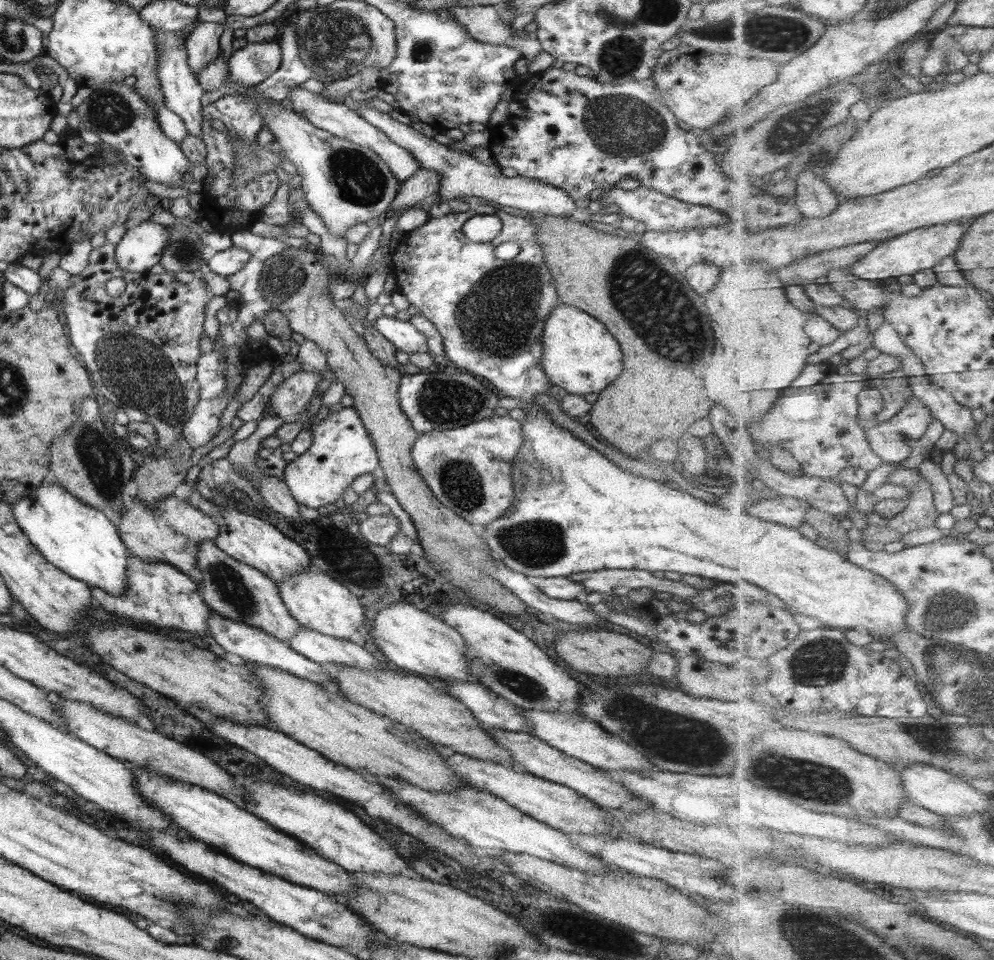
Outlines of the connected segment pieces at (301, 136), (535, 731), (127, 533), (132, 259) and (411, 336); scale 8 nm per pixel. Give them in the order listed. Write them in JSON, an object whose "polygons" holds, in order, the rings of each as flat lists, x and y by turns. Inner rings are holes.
{"polygons":[[[219,53,217,58,206,64,197,73,200,87,206,93,221,91,221,98,245,97,256,102,254,108,264,118,264,126,270,128,274,142,279,150,297,168,302,177,301,187,304,200,316,214,320,215,330,229,340,237,346,236,346,229,372,218,385,216,390,204,398,194,401,182,394,173,372,150,359,144,330,134,321,128,316,128,308,119,288,111,280,101,269,100,260,92,255,92,255,86,235,86,230,77,229,58]],[[520,707,518,710,528,718,528,730,526,730,528,733,561,750,564,754,592,765,594,768,598,767,610,771,628,770,636,771,636,773,657,768,644,754,640,754,638,750,626,744,624,740,620,740,618,736,606,732,597,722,592,722,588,718,583,719,580,717,580,713,526,710]],[[166,496,151,504,141,502,137,498,128,499,129,508,125,508,119,515,117,532,122,542,129,550,129,554,142,558,145,562,162,562,175,566,183,574,192,577,196,584,202,581,202,576,197,570,196,556,200,541,214,540,219,529,213,518,194,508,189,503,185,504,176,496]],[[144,221,128,229,115,245,114,260,120,269,142,273,160,262,168,242,166,226]],[[383,315,372,323,377,332,390,341,397,350,403,350,408,354,429,352,427,336,420,332,412,322]]]}

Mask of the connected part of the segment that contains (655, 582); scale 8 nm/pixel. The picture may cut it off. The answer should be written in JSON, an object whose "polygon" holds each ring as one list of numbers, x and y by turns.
{"polygon":[[598,570,572,574,568,578,584,584,588,592,601,592,607,595,628,596,629,590,634,590,634,588,651,588,655,592,676,594,683,599,700,593,700,590,682,580,658,578,646,570]]}

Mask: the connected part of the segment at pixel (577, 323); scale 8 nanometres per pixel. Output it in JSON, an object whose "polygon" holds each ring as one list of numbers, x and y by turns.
{"polygon":[[561,303,545,320,542,340,542,368,552,385,570,394,585,396,613,384,623,372,624,353,604,323,576,306]]}

